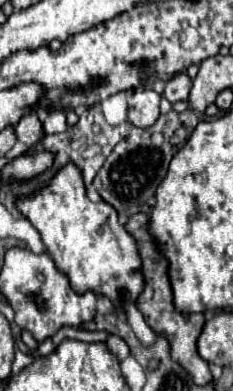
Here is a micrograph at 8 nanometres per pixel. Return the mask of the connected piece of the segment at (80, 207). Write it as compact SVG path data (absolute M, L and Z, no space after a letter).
M74 162L62 166L46 188L28 198L18 198L16 208L40 232L48 246L48 254L70 278L74 290L80 290L80 294L84 290L92 290L108 296L120 316L124 316L124 302L136 304L136 298L144 288L136 242L132 242L132 236L124 230L124 226L120 226L118 214L108 202L88 200L82 170Z

